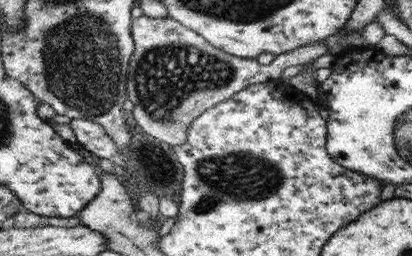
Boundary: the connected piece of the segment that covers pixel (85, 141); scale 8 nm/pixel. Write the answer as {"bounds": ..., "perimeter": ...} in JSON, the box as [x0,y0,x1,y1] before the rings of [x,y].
{"bounds":[69,118,118,161],"perimeter":[[[74,118],[69,125],[78,140],[78,146],[86,149],[92,155],[109,161],[118,153],[116,143],[108,136],[101,124],[84,118]]]}

